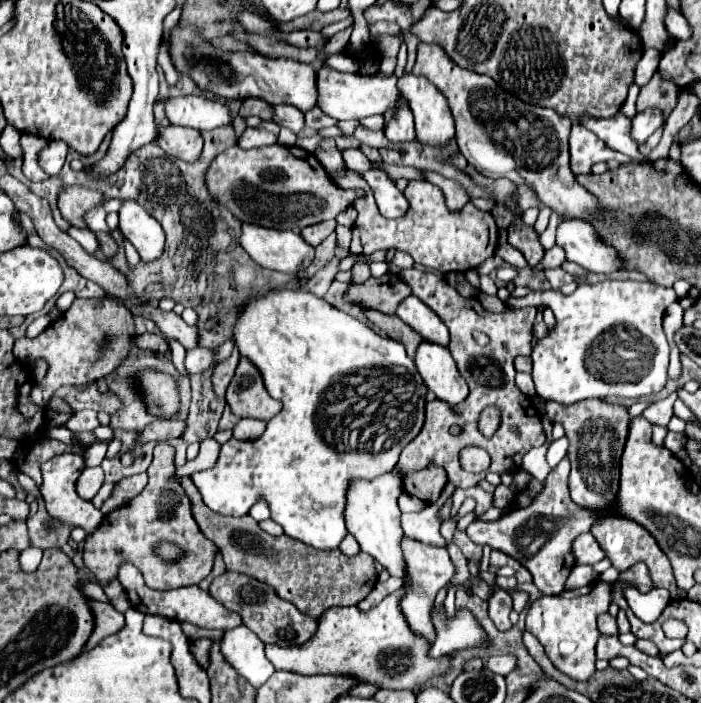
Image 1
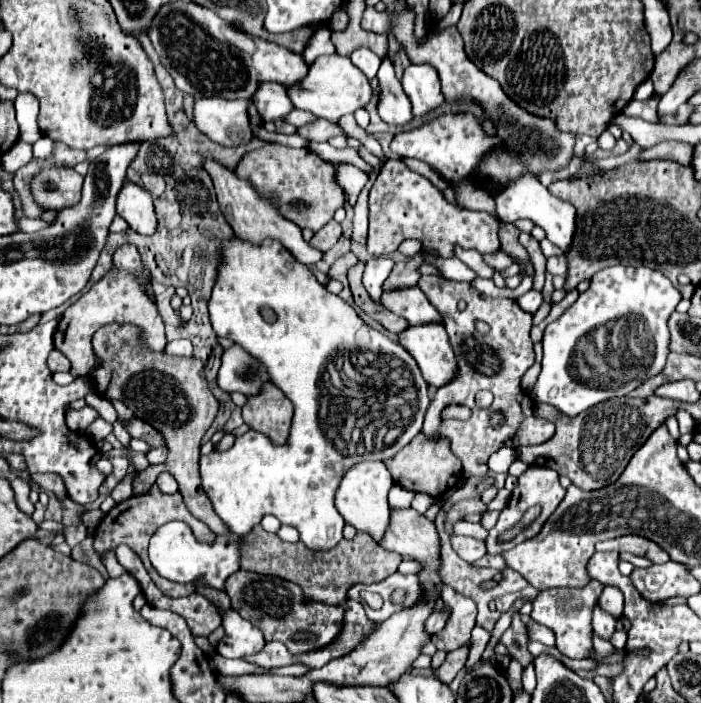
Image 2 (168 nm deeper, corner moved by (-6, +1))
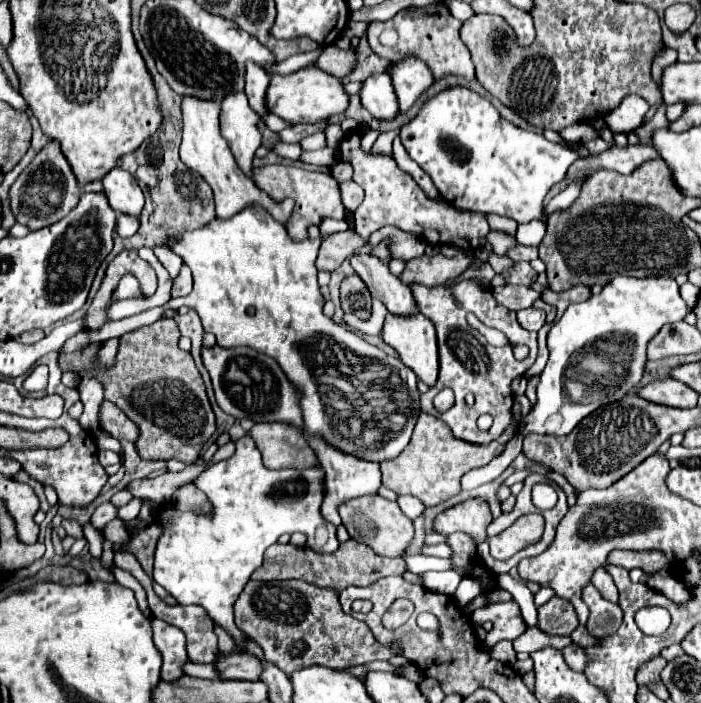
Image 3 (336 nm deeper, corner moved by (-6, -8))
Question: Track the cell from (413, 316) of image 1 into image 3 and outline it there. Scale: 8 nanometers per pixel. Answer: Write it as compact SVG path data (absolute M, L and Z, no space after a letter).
M354 254L350 258L350 266L364 280L370 294L380 302L384 302L388 312L400 316L410 316L418 312L410 288L390 272L386 262L370 254Z

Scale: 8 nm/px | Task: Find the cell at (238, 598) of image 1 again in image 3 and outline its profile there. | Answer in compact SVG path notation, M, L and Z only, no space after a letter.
M250 580L234 604L234 618L242 632L262 644L266 660L286 674L312 664L344 670L376 660L388 661L399 650L398 644L389 647L374 640L364 622L344 614L334 588L318 588L304 580Z

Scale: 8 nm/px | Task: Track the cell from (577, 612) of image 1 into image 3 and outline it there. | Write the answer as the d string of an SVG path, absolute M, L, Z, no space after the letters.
M554 596L546 604L538 606L538 626L546 634L570 636L578 626L578 616L574 612L574 606Z

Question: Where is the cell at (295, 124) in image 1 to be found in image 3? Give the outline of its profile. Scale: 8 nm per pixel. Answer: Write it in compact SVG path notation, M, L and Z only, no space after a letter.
M246 64L244 74L244 92L248 96L250 106L260 114L268 114L266 110L266 88L270 84L270 76L264 68L258 68L258 64Z

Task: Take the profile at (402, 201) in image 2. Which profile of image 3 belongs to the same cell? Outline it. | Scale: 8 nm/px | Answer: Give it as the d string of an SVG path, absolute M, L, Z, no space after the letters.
M358 130L348 132L340 146L340 160L348 160L352 164L352 180L364 188L364 200L354 212L356 220L356 232L368 240L370 232L394 224L400 230L406 230L410 234L420 234L428 244L452 244L462 250L480 248L486 244L486 234L490 232L486 214L482 212L468 212L468 210L456 210L452 204L432 200L424 194L424 190L414 182L414 178L400 170L392 156L386 154L370 154L364 152L360 146L362 134Z

